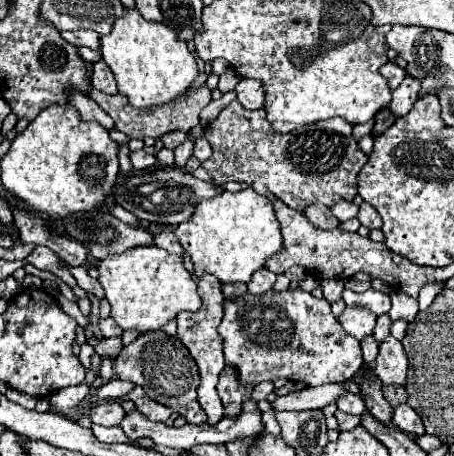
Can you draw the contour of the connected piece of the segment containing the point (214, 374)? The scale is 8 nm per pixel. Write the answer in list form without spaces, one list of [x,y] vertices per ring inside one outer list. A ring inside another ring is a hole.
[[[203,277],[199,279],[199,287],[197,287],[201,299],[203,299],[203,307],[197,311],[197,313],[183,313],[179,315],[177,319],[177,335],[179,339],[183,341],[183,345],[189,349],[189,353],[193,355],[193,359],[197,361],[199,365],[199,375],[201,375],[201,385],[199,385],[199,403],[201,407],[205,409],[205,413],[209,415],[209,421],[207,423],[217,423],[221,417],[223,417],[223,405],[221,405],[221,399],[217,395],[217,377],[219,377],[219,371],[225,367],[225,357],[223,357],[223,339],[219,335],[219,323],[223,319],[223,303],[225,303],[225,297],[223,297],[223,291],[221,291],[221,283],[217,279],[211,279],[211,277]]]

